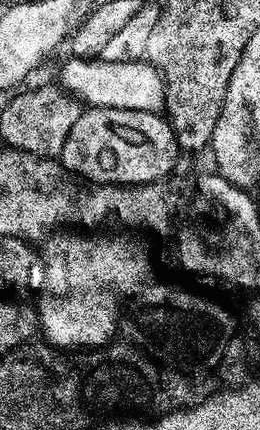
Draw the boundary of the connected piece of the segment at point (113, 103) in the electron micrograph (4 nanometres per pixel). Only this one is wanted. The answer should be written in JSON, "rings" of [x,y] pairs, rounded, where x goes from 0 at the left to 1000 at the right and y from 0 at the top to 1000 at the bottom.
{"rings":[[[277,128],[231,160],[227,191],[335,247],[408,244],[458,253],[612,256],[631,235],[631,179],[581,140],[404,142]]]}

